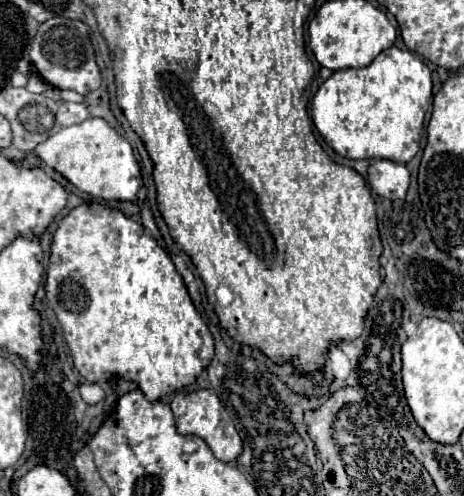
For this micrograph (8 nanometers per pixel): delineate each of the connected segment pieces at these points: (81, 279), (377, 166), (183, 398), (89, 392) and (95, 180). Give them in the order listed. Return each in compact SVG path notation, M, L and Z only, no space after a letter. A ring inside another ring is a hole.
M88 202L88 204L80 204L76 208L72 208L60 222L58 228L54 232L54 240L52 240L52 248L50 248L50 264L48 264L48 274L46 274L46 300L48 306L54 310L64 338L68 342L72 360L76 370L88 380L88 382L106 382L112 376L120 376L124 380L132 380L138 384L138 388L144 392L144 396L148 400L162 400L164 396L170 396L178 390L182 390L184 386L190 386L196 382L196 376L208 366L208 362L212 360L214 354L214 338L208 332L206 322L202 320L202 316L196 312L188 290L182 282L182 276L178 274L174 262L170 260L170 256L156 244L154 238L144 234L144 228L134 222L132 218L124 216L120 210L112 210L108 206L100 206L96 202Z
M374 160L368 168L368 184L378 196L398 200L406 196L410 172L404 164L392 160Z
M212 390L178 392L178 394L174 394L174 398L170 402L170 408L174 412L176 426L178 426L180 434L184 434L184 436L200 436L210 446L210 450L214 452L214 456L218 460L234 462L240 456L242 440L240 440L230 416L226 414L220 398Z
M82 384L80 394L86 404L96 404L96 402L104 400L104 390L98 384Z
M88 118L80 124L62 128L46 142L36 146L36 156L60 172L80 192L92 194L102 200L134 200L142 184L138 162L130 144L116 134L102 118Z

